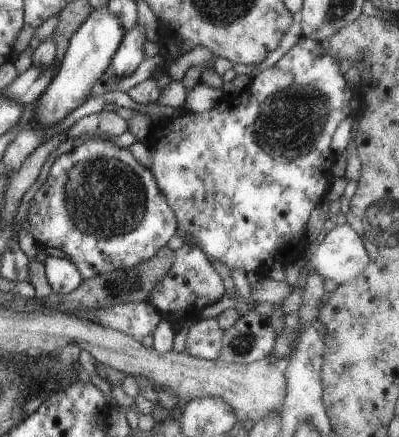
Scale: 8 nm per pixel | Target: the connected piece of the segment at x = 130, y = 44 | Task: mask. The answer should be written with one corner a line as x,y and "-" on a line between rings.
134,24
122,37
116,52
112,55
109,64
109,73
116,78
132,74
145,57
142,51
144,37
144,25

